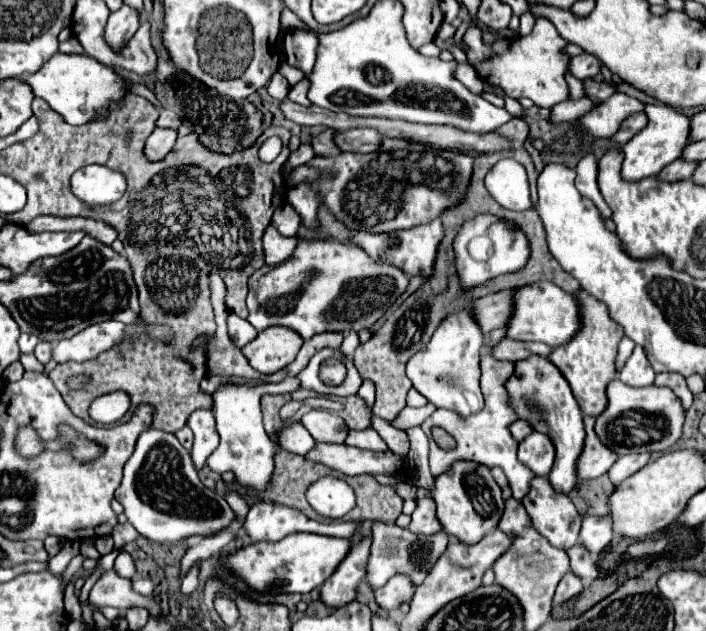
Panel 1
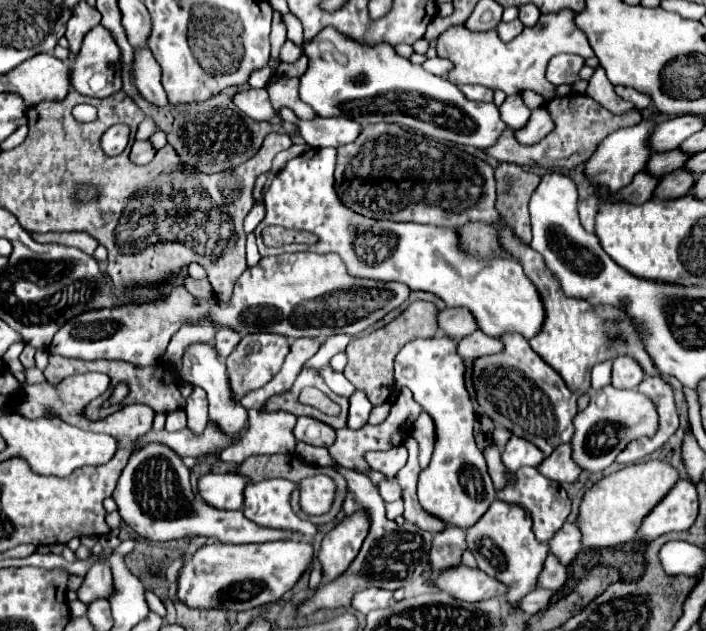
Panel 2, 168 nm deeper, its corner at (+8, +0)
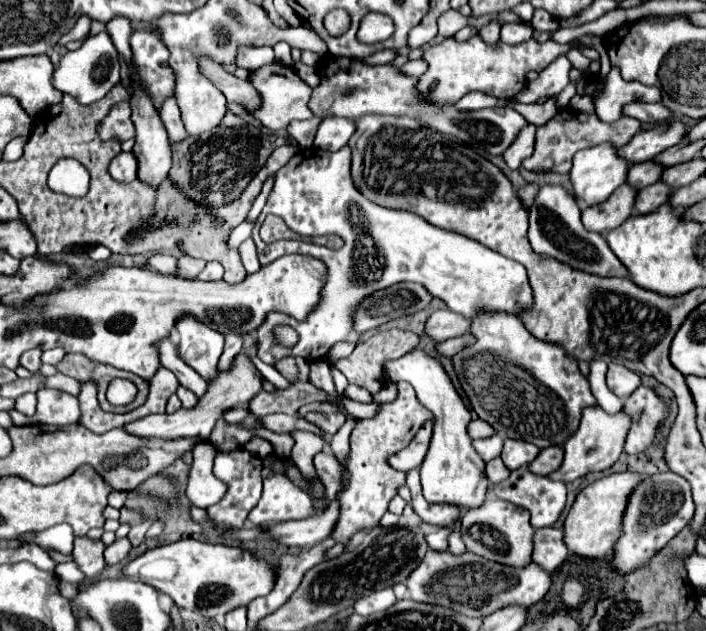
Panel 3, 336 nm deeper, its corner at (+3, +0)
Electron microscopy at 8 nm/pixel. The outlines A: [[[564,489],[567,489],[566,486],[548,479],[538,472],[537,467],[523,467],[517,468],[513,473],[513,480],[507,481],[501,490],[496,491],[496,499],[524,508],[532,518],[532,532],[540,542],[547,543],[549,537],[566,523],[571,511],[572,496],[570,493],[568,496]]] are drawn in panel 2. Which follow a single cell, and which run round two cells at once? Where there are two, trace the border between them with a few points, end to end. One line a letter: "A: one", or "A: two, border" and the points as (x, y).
A: one

